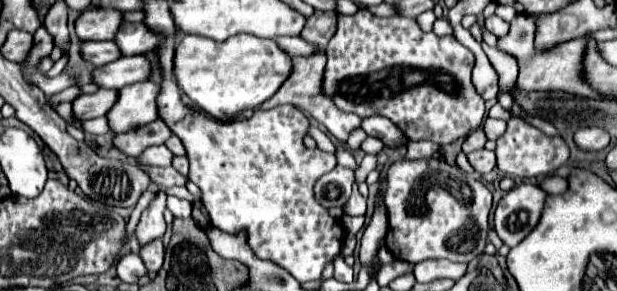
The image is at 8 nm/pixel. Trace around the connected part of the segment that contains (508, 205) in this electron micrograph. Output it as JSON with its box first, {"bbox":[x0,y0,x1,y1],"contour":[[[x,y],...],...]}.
{"bbox":[495,183,545,247],"contour":[[[523,183],[513,187],[495,209],[495,223],[501,241],[507,247],[519,245],[537,225],[545,207],[545,197],[537,185]]]}

